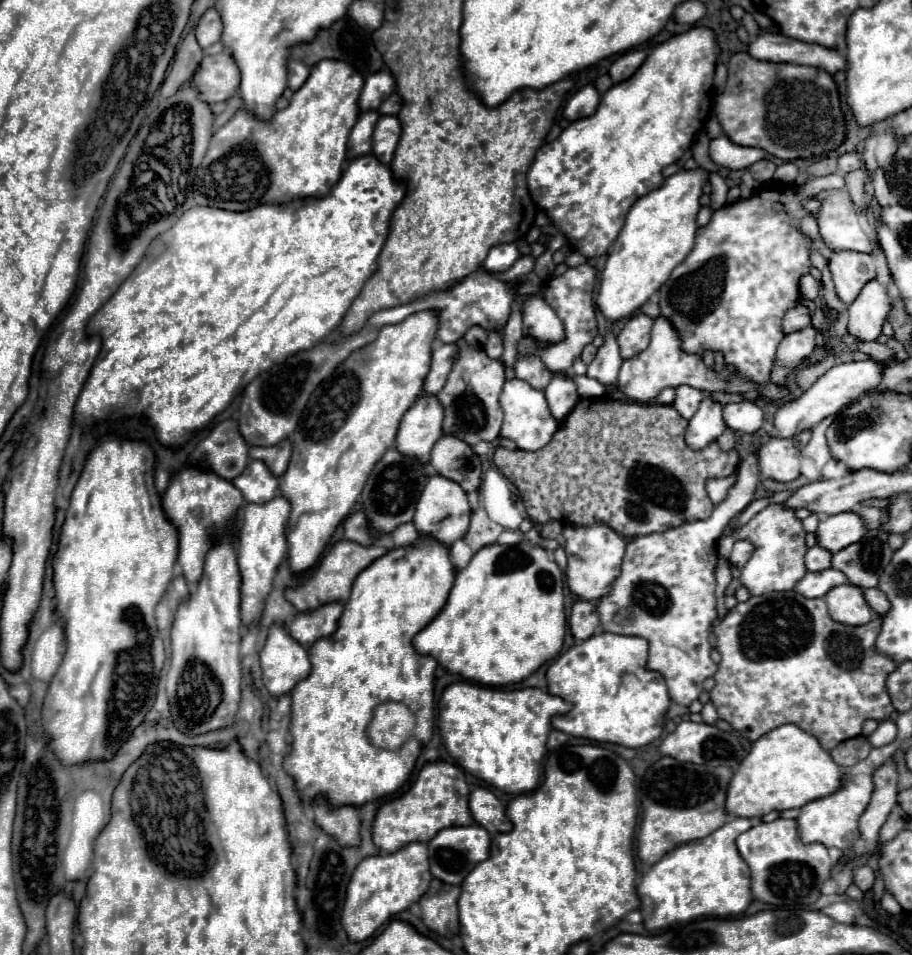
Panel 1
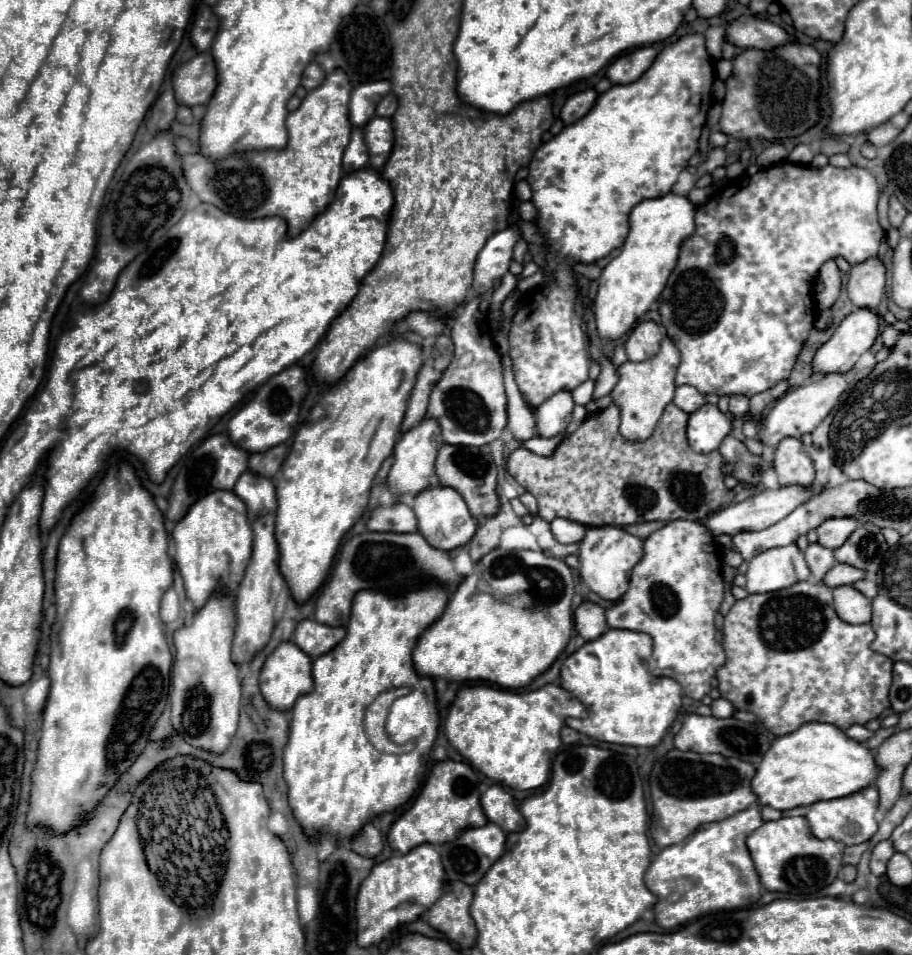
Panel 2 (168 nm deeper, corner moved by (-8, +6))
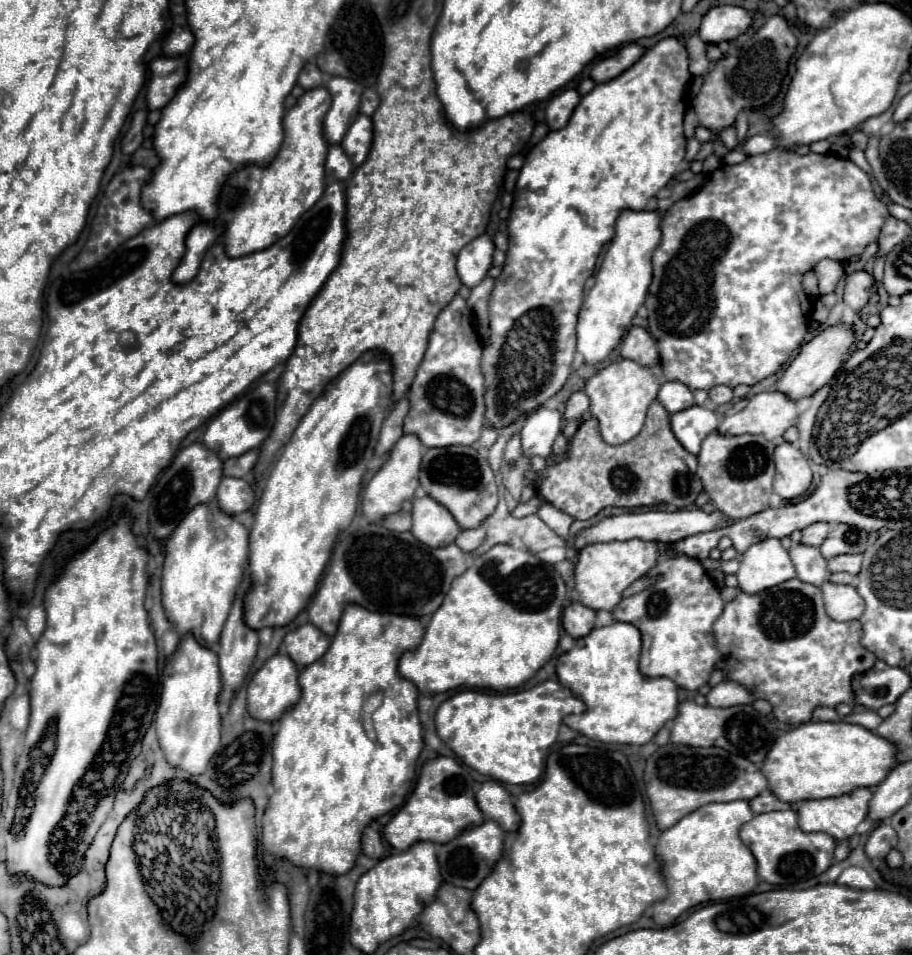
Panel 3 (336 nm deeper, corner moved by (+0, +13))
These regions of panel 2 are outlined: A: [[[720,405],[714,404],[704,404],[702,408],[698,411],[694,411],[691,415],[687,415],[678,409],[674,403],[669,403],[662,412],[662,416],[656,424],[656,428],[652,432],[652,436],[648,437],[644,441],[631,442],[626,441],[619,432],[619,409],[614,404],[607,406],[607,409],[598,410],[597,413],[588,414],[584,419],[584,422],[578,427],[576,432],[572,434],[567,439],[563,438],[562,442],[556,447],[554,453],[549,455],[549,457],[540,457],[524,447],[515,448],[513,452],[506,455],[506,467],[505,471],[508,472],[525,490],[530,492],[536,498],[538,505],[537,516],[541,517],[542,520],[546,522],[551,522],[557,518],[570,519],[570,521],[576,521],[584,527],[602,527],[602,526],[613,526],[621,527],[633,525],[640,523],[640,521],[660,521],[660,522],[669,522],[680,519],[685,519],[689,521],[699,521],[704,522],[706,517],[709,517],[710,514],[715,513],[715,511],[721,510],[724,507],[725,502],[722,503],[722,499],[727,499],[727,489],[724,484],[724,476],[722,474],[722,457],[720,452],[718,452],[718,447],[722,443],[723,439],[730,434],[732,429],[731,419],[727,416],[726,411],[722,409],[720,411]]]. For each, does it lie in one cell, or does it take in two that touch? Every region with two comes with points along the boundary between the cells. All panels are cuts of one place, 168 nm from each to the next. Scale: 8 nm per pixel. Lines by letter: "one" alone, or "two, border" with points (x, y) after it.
A: two, border (689, 416), (685, 429), (689, 446), (701, 453), (716, 451)

